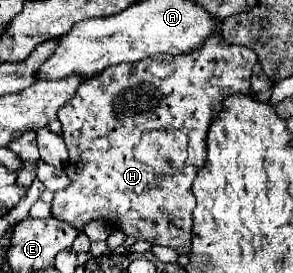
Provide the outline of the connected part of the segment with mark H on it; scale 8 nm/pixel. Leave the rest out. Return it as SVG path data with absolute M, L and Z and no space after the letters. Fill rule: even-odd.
M217 28L213 36L193 52L145 58L137 64L117 64L105 68L93 76L93 80L87 80L77 88L73 100L63 104L57 114L69 148L65 172L71 184L55 192L51 212L53 218L65 220L77 228L77 238L73 242L75 252L87 252L91 244L83 226L93 220L105 220L133 240L169 246L177 254L191 254L191 212L195 208L191 184L197 170L205 164L207 128L221 110L221 100L227 94L251 90L249 80L255 64L257 54L253 50L227 44Z

